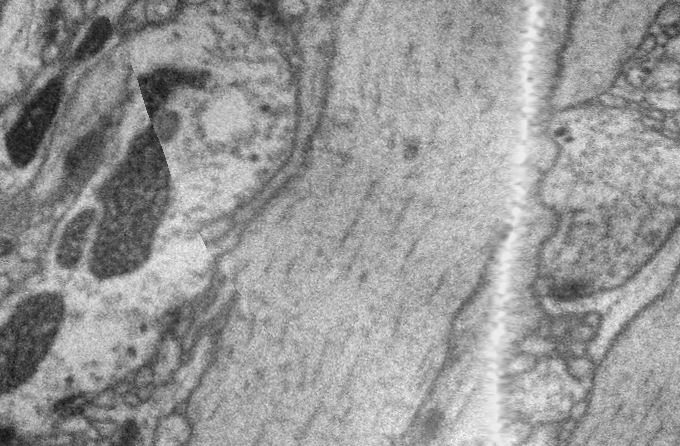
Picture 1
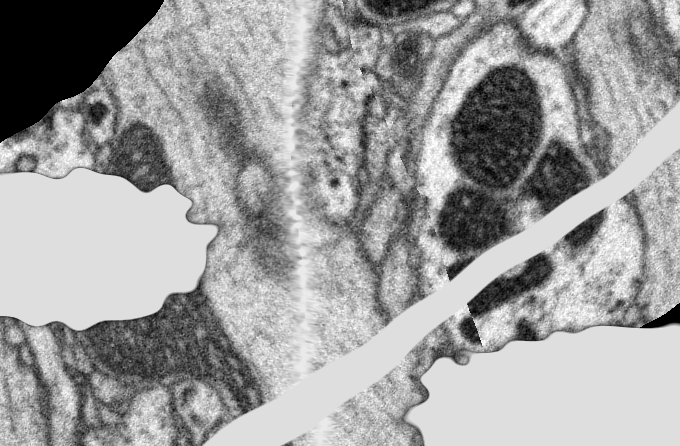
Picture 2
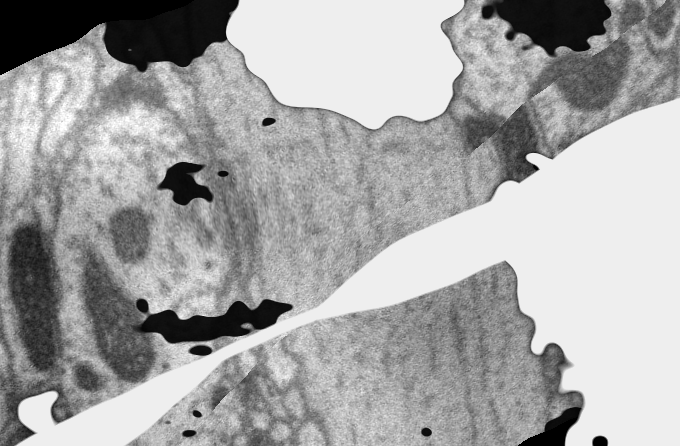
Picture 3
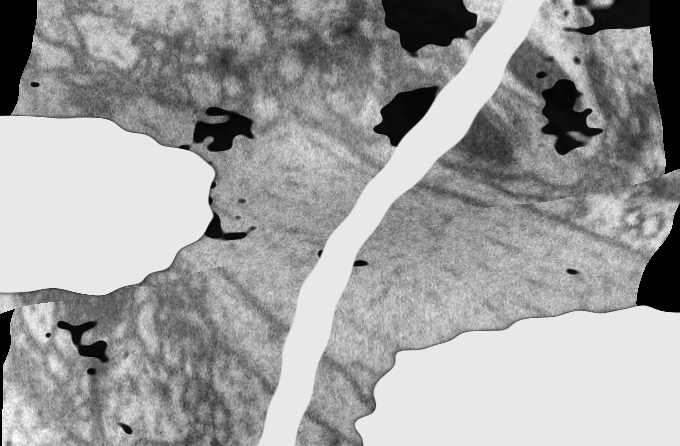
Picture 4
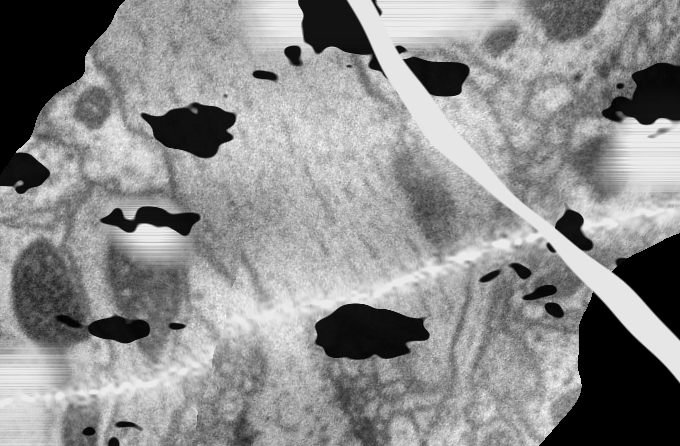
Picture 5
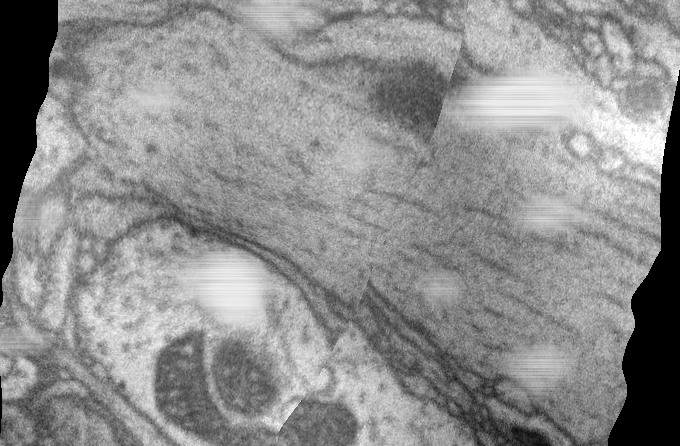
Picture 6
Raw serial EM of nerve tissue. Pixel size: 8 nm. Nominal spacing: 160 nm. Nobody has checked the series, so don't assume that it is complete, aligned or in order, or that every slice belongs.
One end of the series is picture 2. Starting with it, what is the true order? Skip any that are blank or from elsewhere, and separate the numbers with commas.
2, 6, 1, 3, 4, 5

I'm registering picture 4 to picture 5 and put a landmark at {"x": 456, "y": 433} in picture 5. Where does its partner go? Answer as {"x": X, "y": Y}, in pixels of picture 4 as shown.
{"x": 88, "y": 97}

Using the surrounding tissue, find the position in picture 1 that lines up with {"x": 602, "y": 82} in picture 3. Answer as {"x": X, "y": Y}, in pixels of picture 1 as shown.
{"x": 605, "y": 258}

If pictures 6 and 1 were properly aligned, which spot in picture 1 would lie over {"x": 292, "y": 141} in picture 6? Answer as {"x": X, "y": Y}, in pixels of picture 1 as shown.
{"x": 459, "y": 188}

